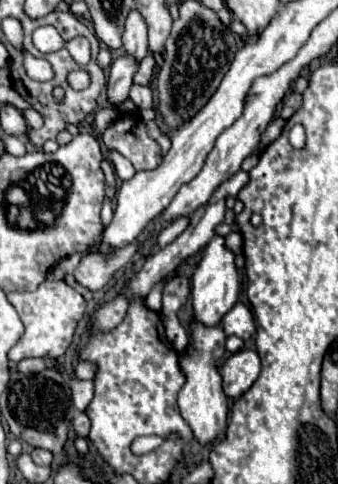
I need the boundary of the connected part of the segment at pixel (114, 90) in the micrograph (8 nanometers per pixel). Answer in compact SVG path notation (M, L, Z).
M128 55L118 57L112 63L106 93L108 93L108 101L114 103L114 107L128 101L128 93L132 87L132 75L136 73L136 69L138 69L138 63L134 63L134 59L130 59Z

